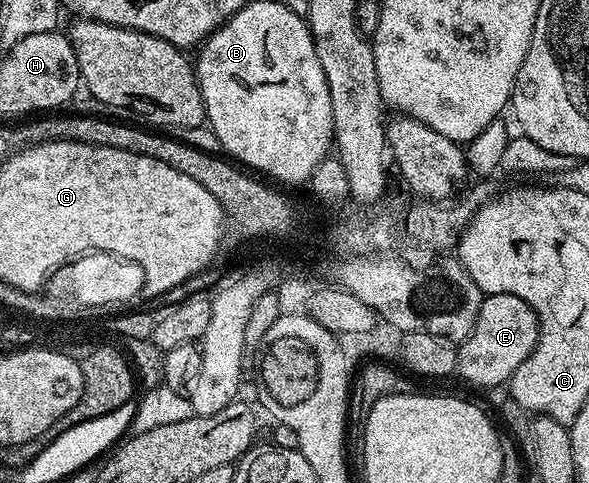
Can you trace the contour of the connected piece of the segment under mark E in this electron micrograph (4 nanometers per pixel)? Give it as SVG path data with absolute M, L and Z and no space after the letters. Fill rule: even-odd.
M492 293L482 298L482 311L478 314L478 323L474 327L474 332L469 333L466 340L458 345L458 368L457 376L463 377L466 381L471 381L474 385L483 385L490 389L493 385L505 386L509 382L510 376L532 355L532 351L538 345L538 316L524 299L516 299L516 295L507 293Z

